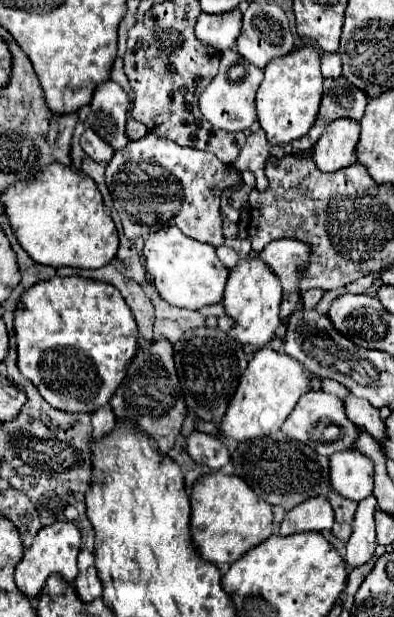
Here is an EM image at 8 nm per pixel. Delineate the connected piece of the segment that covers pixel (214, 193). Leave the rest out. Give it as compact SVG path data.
M148 132L114 154L106 166L106 186L126 238L146 238L164 226L178 226L188 238L218 248L224 244L220 196L232 186L242 186L242 176L232 164L220 162L214 154L178 146Z

